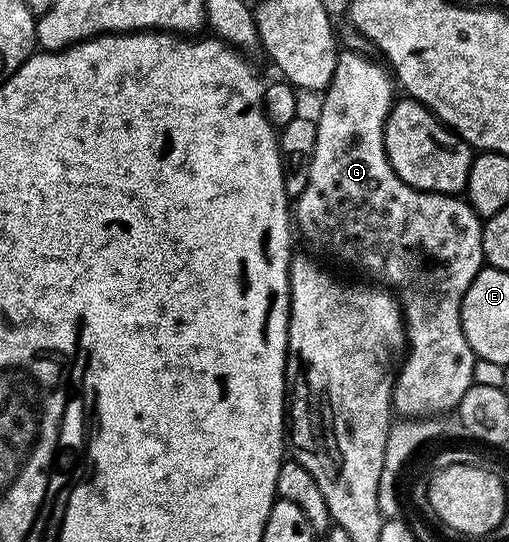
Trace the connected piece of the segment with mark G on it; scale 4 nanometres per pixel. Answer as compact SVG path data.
M341 51L337 55L334 78L330 82L330 86L324 89L322 93L324 101L320 104L320 116L315 117L314 162L310 162L310 182L306 182L306 190L302 190L302 194L295 197L294 200L294 224L299 235L301 232L304 235L305 242L313 248L313 250L311 249L313 253L321 252L321 254L316 253L321 257L333 256L334 259L341 260L342 263L349 264L350 267L357 268L360 272L365 272L369 276L369 278L367 277L369 281L391 290L398 297L400 311L404 313L406 355L402 360L404 365L402 363L399 365L396 382L392 385L392 407L399 415L400 412L404 415L401 417L424 418L429 414L434 414L430 412L448 412L451 408L452 411L459 409L462 394L466 394L466 390L474 382L478 357L472 353L470 342L466 342L466 334L462 330L462 322L460 321L460 311L462 310L462 298L466 294L466 290L470 290L470 282L474 282L474 278L486 264L484 251L482 250L484 225L467 199L461 198L459 195L441 196L434 192L419 192L417 188L412 188L406 182L402 182L402 178L398 178L398 174L394 174L394 170L386 158L386 146L384 145L386 118L394 103L394 95L392 96L394 76L379 59L376 60L371 60L370 57L363 56L360 52Z

